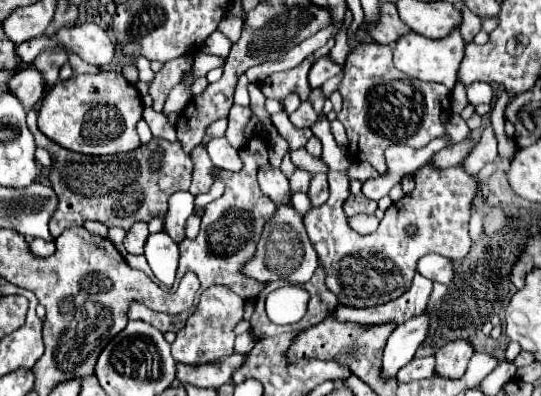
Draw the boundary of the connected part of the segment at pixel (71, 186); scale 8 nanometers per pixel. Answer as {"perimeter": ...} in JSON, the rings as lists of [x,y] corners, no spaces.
{"perimeter":[[[35,107],[27,113],[27,125],[37,147],[45,147],[51,155],[61,151],[61,177],[51,181],[59,199],[59,205],[49,221],[49,231],[53,237],[59,237],[63,229],[79,227],[85,221],[101,221],[107,227],[115,225],[127,231],[135,221],[149,223],[153,217],[165,217],[169,197],[177,191],[187,191],[191,185],[193,165],[181,143],[151,139],[147,145],[141,145],[129,153],[91,157],[59,147],[55,141],[45,137],[37,129]]]}

